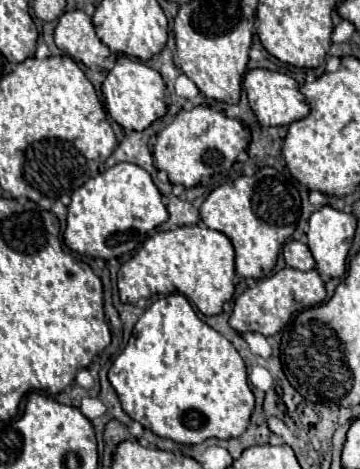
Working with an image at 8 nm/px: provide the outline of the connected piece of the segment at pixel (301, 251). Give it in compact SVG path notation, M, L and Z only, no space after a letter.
M288 240L284 244L284 260L286 260L286 266L296 270L312 270L316 264L308 246L298 240Z

